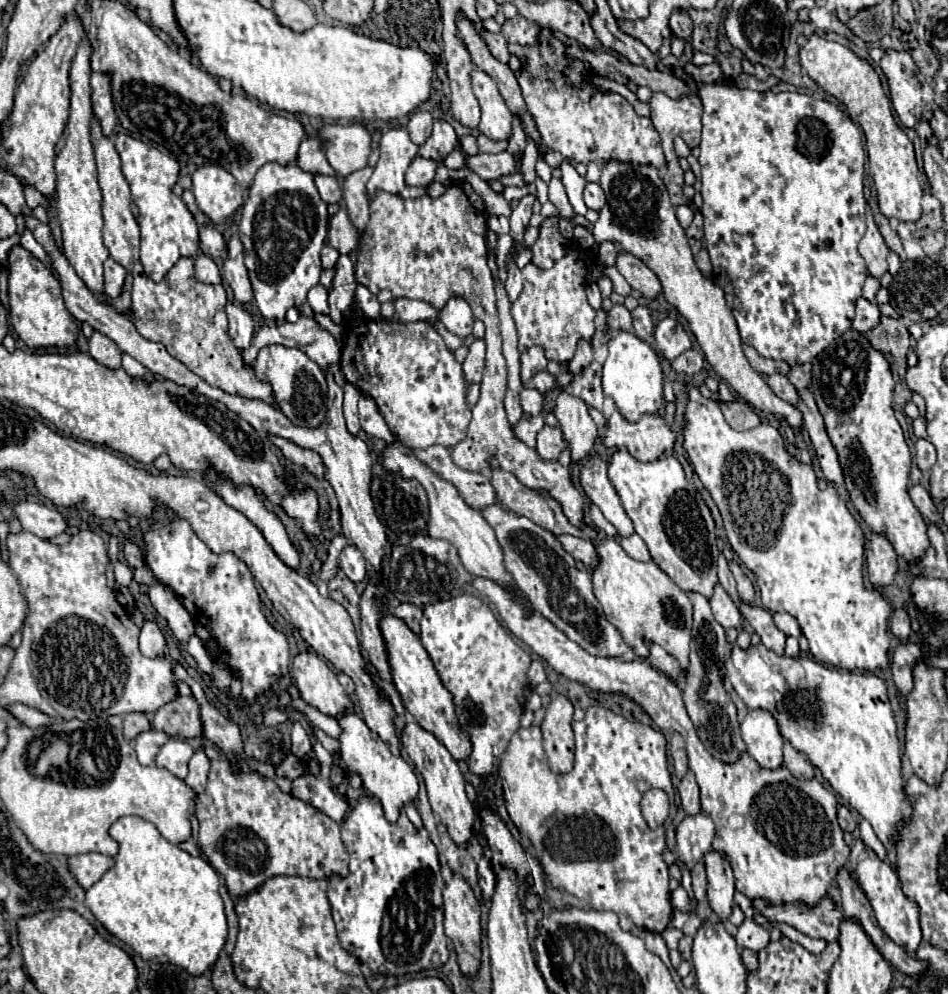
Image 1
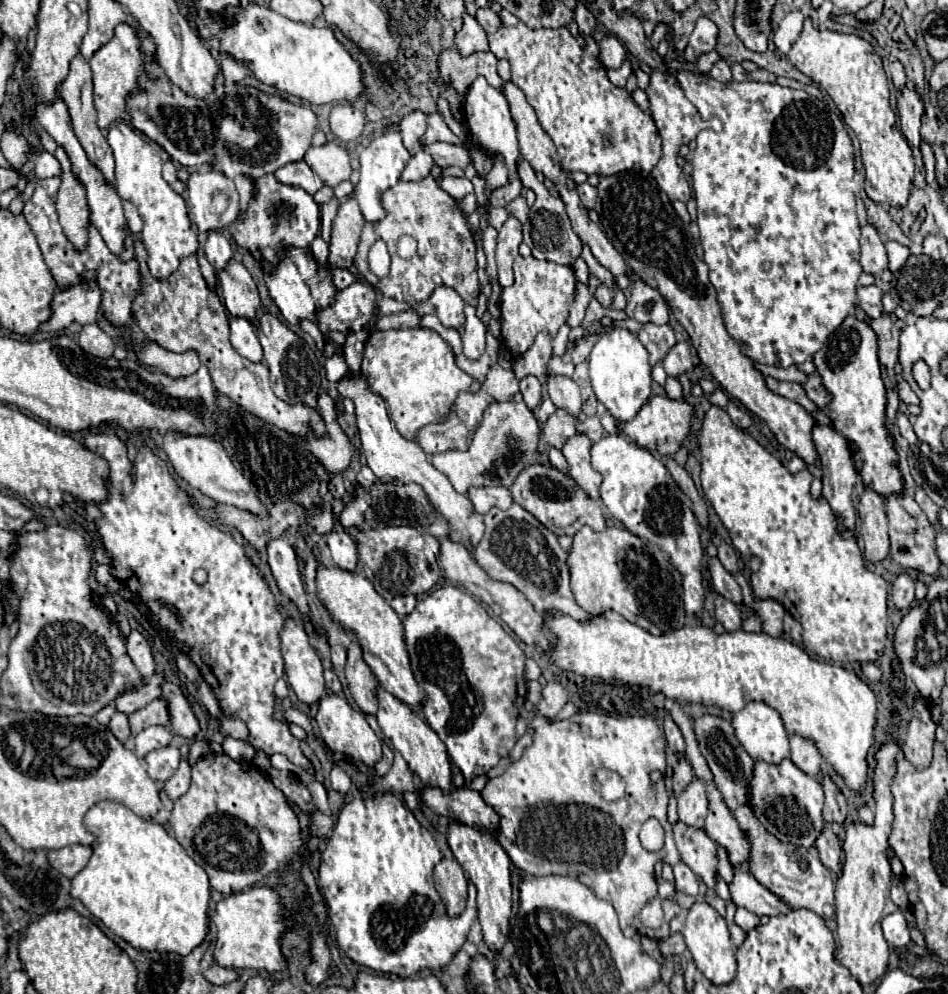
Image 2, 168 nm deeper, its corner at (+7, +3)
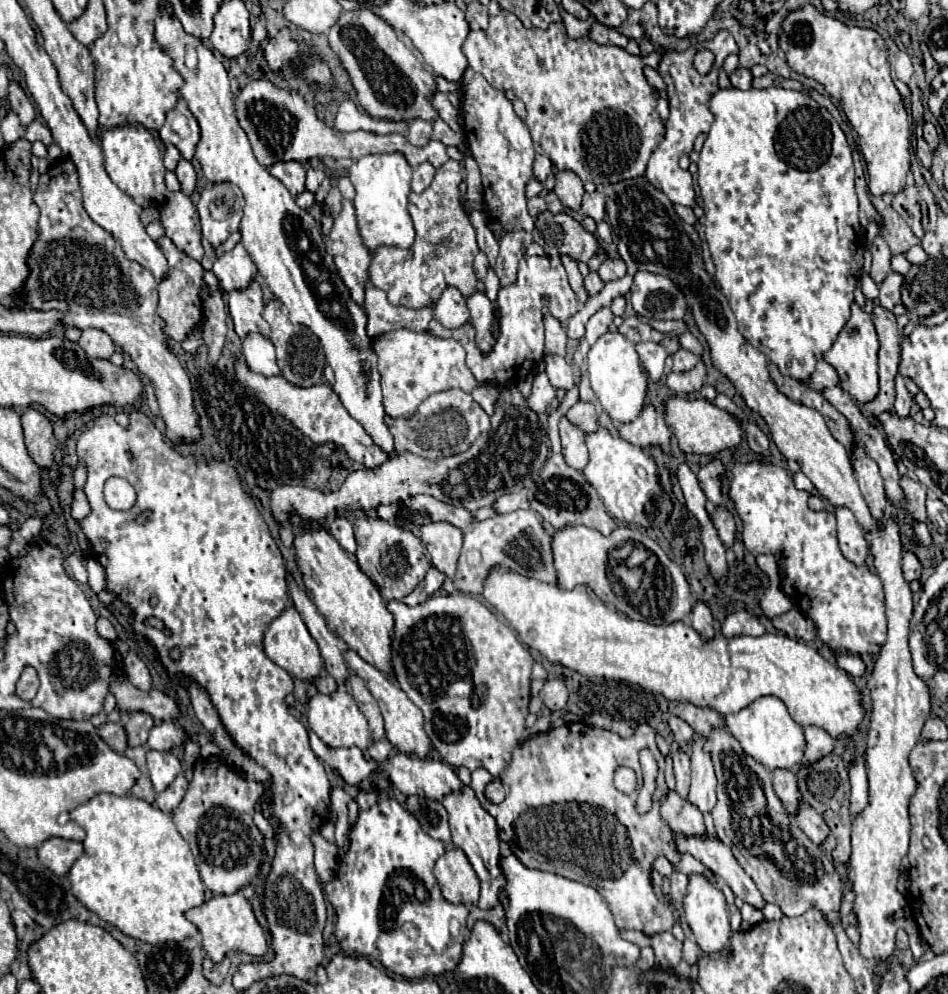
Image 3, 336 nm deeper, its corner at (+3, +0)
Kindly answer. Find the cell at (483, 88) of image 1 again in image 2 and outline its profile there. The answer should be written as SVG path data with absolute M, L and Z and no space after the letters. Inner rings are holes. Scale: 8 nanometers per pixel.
M479 76L467 90L465 94L465 104L463 104L463 118L465 124L469 128L471 140L475 146L479 146L483 152L491 154L491 156L501 156L505 160L505 166L509 170L509 182L513 182L517 176L517 162L519 162L519 142L517 142L517 126L511 118L509 112L509 104L503 96L503 92L495 90L493 86L489 86L489 82Z

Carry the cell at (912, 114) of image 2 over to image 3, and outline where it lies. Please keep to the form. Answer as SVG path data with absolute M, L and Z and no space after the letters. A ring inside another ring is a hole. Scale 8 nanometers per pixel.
M917 137L917 149L915 149L919 161L925 165L925 167L931 167L931 151L929 151L929 145L923 137Z

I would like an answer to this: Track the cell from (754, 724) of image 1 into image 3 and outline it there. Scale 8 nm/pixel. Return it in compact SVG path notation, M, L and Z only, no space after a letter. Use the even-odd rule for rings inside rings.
M771 695L759 697L743 711L727 715L725 727L735 735L735 739L741 743L743 751L747 751L747 755L751 755L755 761L763 763L763 767L767 767L767 769L777 769L777 767L791 769L791 767L797 767L803 759L803 749L805 749L803 729L801 729L801 725L797 725L791 719L785 703L777 697L771 697Z

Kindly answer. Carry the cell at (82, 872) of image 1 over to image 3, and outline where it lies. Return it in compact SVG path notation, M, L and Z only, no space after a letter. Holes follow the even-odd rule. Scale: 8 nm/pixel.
M47 839L43 845L37 847L39 861L51 869L55 875L63 877L69 873L73 863L83 855L83 843L67 841L67 839Z

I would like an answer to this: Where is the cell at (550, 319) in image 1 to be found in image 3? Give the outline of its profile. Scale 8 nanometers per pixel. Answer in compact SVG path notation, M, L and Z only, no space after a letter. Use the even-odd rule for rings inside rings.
M523 257L519 261L519 273L517 281L501 287L499 297L497 297L497 309L499 309L499 327L501 333L497 337L495 347L491 353L483 355L475 343L475 329L470 323L465 323L459 329L445 329L439 321L429 323L429 333L439 335L439 337L453 337L457 339L463 349L467 351L467 367L475 375L477 381L493 381L493 385L499 387L511 387L515 383L511 381L521 381L525 375L543 359L543 307L555 317L563 327L567 325L567 319L577 313L577 297L573 289L569 287L567 271L561 263L561 259L551 259L551 257Z

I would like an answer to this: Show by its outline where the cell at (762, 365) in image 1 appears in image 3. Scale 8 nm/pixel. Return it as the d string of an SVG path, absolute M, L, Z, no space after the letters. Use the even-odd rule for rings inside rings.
M823 359L817 363L813 375L811 375L809 381L807 381L807 385L809 385L811 389L815 389L815 391L823 391L823 389L833 387L833 385L837 385L837 383L839 383L837 371L835 371L829 363L825 363Z

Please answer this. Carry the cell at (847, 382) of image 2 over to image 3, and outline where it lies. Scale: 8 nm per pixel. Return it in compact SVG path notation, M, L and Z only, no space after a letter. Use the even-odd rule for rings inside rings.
M851 305L851 317L847 321L847 325L843 327L843 331L839 333L839 337L835 339L835 343L831 345L831 349L823 355L823 359L835 367L837 375L839 375L839 385L843 391L847 391L853 401L861 407L869 401L873 401L879 393L879 375L877 375L877 351L879 351L879 341L877 341L877 333L875 333L875 325L871 321L871 317L857 305Z

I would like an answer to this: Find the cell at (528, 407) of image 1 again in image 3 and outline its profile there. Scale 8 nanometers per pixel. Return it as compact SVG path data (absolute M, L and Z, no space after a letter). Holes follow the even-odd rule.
M539 373L533 381L533 387L531 387L531 393L527 397L527 405L529 409L533 409L535 413L545 413L549 409L549 405L553 403L555 399L555 389L551 387L549 379L545 373Z

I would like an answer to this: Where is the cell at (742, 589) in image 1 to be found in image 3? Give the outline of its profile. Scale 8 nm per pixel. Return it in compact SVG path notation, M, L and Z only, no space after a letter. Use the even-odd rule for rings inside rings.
M717 507L715 509L715 515L713 515L713 525L719 533L719 539L725 547L733 547L733 541L735 541L735 519L729 511L725 511L723 507Z

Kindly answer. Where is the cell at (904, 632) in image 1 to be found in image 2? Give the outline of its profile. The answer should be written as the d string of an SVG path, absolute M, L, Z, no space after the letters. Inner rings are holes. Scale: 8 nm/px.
M903 572L897 576L897 580L893 582L893 602L899 610L907 610L915 598L915 580Z

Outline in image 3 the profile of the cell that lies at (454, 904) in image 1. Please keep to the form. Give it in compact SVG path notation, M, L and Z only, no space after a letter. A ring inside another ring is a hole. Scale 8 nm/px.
M449 849L435 863L435 877L449 903L475 905L479 899L479 879L469 859L459 849Z

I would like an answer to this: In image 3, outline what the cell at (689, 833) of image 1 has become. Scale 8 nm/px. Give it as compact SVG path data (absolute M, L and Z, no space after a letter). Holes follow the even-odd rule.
M705 739L693 741L693 753L691 753L691 789L689 789L689 803L693 803L701 813L711 813L715 807L715 787L717 779L713 773L713 763L709 755L703 751Z

